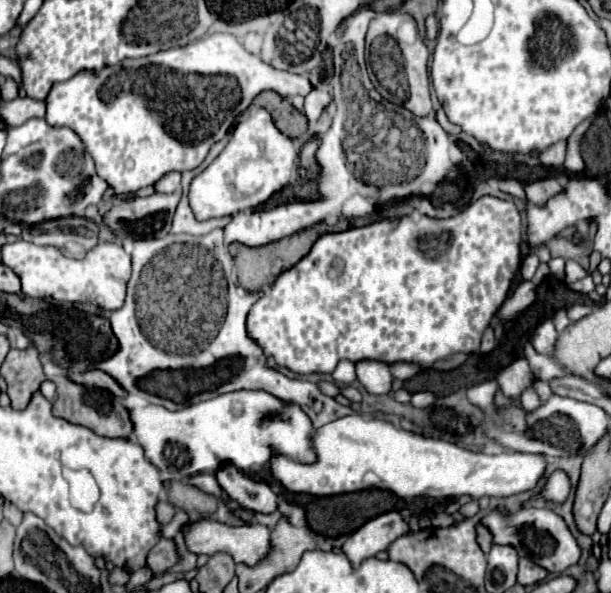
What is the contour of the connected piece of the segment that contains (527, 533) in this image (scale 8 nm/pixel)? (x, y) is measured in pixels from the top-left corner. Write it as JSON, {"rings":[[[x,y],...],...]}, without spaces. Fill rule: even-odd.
{"rings":[[[522,507],[516,511],[498,509],[498,511],[492,511],[488,517],[484,517],[482,525],[486,525],[492,531],[494,543],[514,545],[518,549],[520,557],[528,555],[534,563],[538,563],[540,567],[544,567],[546,571],[556,573],[556,575],[560,575],[566,567],[576,565],[582,555],[582,549],[580,549],[578,541],[574,539],[574,535],[570,533],[564,519],[546,507]]]}

